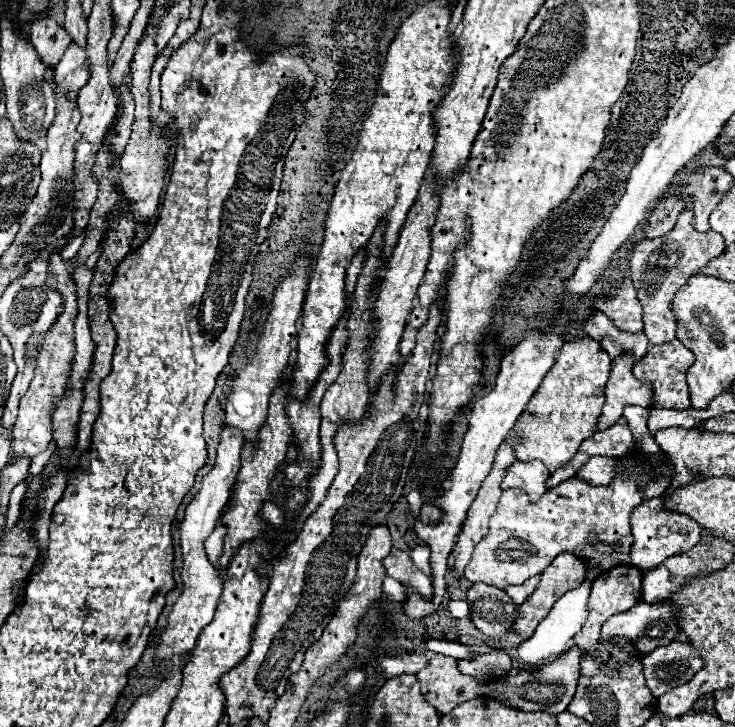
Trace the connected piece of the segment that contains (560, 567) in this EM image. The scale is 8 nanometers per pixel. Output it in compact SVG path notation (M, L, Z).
M567 552L555 556L553 564L549 564L549 568L545 568L545 572L541 574L541 582L537 584L529 600L521 604L513 632L517 632L521 638L531 636L537 624L549 614L551 606L563 596L563 592L577 588L583 580L585 580L585 566L579 558Z

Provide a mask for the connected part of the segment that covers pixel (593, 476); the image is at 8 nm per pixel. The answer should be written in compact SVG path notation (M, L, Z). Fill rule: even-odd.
M593 456L581 472L577 472L579 478L583 478L589 484L609 484L617 474L619 460L617 458L605 458L605 456Z

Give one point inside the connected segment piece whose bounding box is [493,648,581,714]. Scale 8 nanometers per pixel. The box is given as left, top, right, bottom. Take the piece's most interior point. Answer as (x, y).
(550, 688)

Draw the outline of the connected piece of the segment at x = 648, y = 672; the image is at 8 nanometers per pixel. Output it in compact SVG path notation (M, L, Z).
M671 642L643 654L643 672L653 696L659 698L671 688L689 682L701 668L703 660L689 642Z

